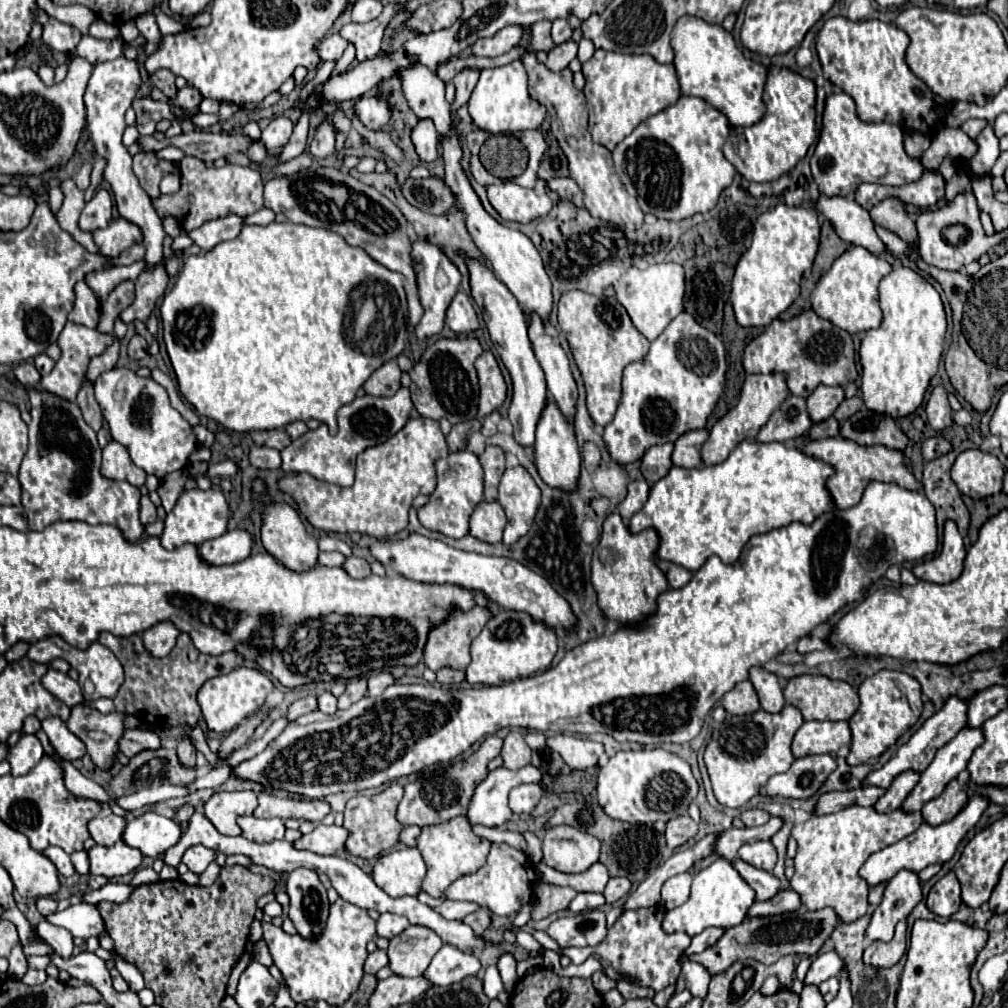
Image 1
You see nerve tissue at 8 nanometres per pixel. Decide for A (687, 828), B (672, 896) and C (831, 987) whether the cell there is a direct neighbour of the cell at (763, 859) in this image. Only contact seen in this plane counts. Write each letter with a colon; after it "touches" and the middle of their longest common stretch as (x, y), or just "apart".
A: apart
B: apart
C: apart

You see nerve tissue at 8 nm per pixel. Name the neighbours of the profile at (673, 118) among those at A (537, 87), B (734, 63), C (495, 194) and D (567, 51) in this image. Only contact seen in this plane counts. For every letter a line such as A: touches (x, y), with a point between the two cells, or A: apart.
A: touches (624, 186)
B: touches (711, 106)
C: apart
D: apart

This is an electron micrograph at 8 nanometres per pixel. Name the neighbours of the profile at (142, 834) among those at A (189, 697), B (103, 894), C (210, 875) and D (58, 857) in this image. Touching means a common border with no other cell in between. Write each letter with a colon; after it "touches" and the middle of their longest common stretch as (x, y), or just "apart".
A: apart
B: apart
C: apart
D: apart

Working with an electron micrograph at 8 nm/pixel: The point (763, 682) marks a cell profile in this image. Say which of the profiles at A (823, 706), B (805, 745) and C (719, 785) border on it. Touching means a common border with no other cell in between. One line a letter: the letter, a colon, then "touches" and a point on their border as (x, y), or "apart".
A: touches (783, 695)
B: apart
C: touches (773, 713)

